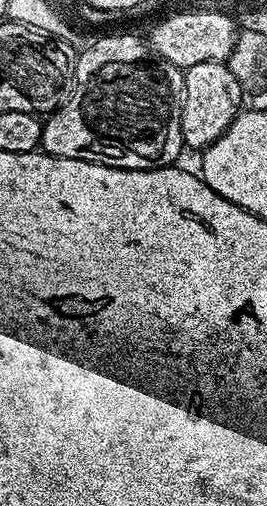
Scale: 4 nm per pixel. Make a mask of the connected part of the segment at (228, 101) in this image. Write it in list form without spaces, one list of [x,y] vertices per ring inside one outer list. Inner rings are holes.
[[[226,62],[193,64],[183,70],[183,97],[181,99],[181,136],[184,147],[201,152],[229,128],[244,105],[245,87],[233,76]]]

